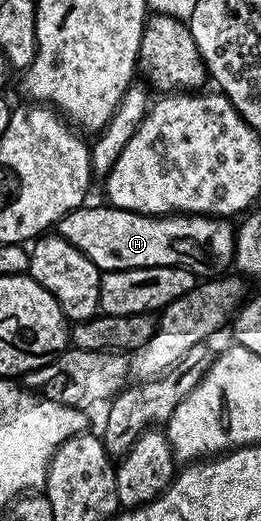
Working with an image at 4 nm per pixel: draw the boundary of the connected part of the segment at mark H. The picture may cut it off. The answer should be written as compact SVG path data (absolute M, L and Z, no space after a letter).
M85 203L56 222L54 229L59 237L78 247L78 251L82 251L82 255L86 255L90 263L106 273L138 267L182 267L195 273L197 278L212 279L223 274L227 270L224 268L227 265L229 268L236 256L236 229L232 224L231 220L223 217L204 217L200 213L173 213L163 217L151 217L145 213L115 209L107 203Z

